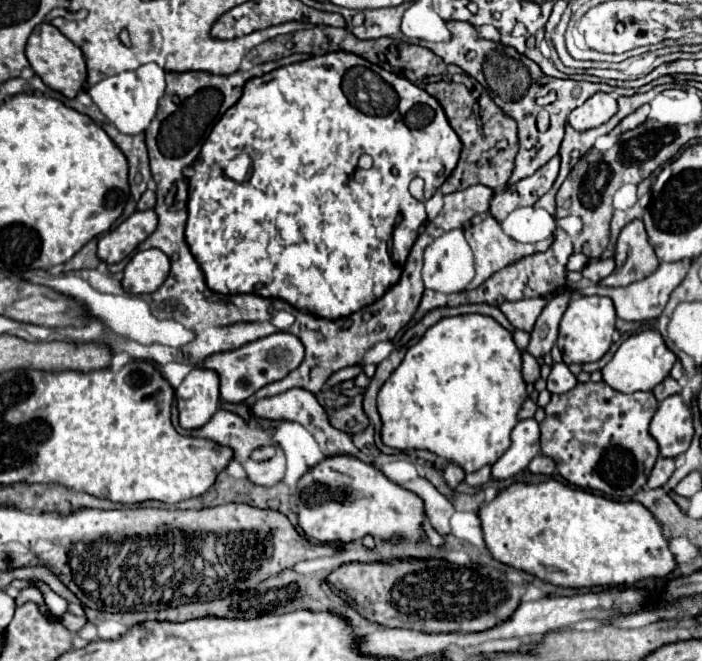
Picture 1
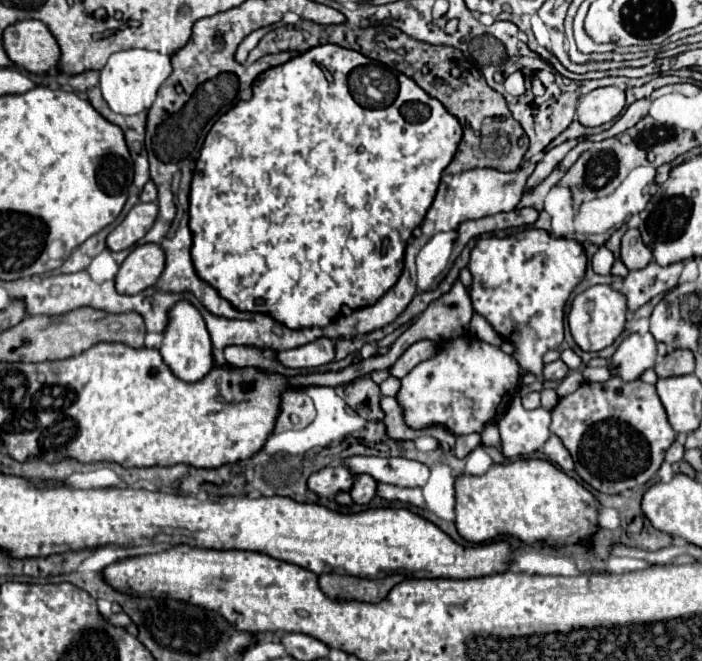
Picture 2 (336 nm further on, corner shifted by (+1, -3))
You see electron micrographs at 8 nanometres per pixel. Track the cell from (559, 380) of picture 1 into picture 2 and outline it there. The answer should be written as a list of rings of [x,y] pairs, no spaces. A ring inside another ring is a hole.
[[[554,361],[554,363],[548,363],[544,365],[544,371],[542,371],[542,379],[544,383],[550,383],[550,381],[562,381],[566,375],[568,375],[568,367],[564,361]]]

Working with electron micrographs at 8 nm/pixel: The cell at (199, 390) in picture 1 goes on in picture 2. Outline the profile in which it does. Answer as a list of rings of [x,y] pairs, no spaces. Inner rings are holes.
[[[188,301],[176,303],[174,309],[170,311],[170,323],[166,327],[160,353],[166,361],[166,365],[172,369],[172,373],[182,381],[196,383],[196,381],[202,381],[212,371],[214,359],[212,359],[210,333],[206,329],[206,323],[204,323],[200,311],[194,305],[190,305]]]

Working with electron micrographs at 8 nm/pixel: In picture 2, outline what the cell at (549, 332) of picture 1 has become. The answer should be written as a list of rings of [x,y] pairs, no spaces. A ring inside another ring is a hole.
[[[628,229],[622,237],[622,251],[620,251],[622,263],[630,271],[644,269],[652,261],[652,251],[642,243],[638,229]]]

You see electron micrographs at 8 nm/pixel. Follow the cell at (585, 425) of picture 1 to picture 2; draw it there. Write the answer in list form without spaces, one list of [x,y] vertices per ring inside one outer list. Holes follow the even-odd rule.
[[[612,377],[604,383],[582,383],[574,393],[562,397],[552,409],[550,433],[556,435],[568,449],[576,463],[574,471],[582,477],[582,481],[592,489],[610,495],[646,485],[660,469],[666,449],[676,441],[676,433],[668,425],[666,411],[656,395],[656,385],[644,383],[640,379],[634,383],[624,383],[618,377]]]

